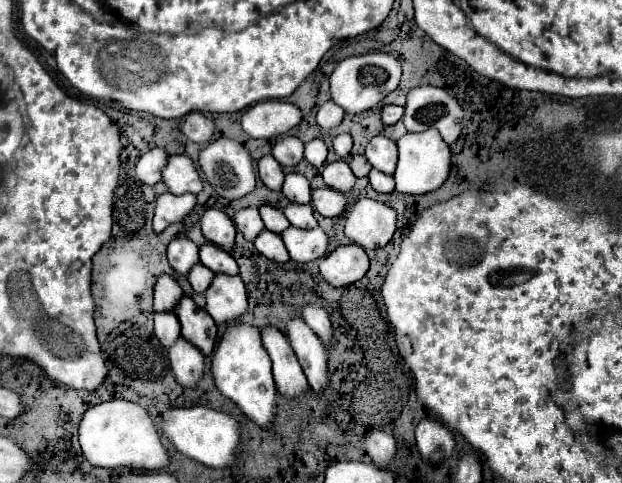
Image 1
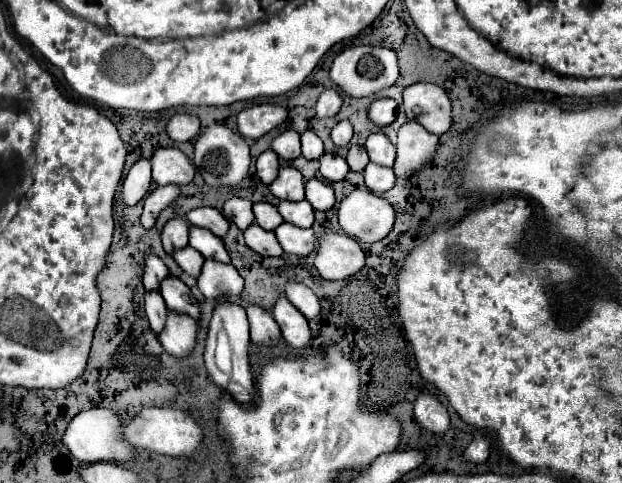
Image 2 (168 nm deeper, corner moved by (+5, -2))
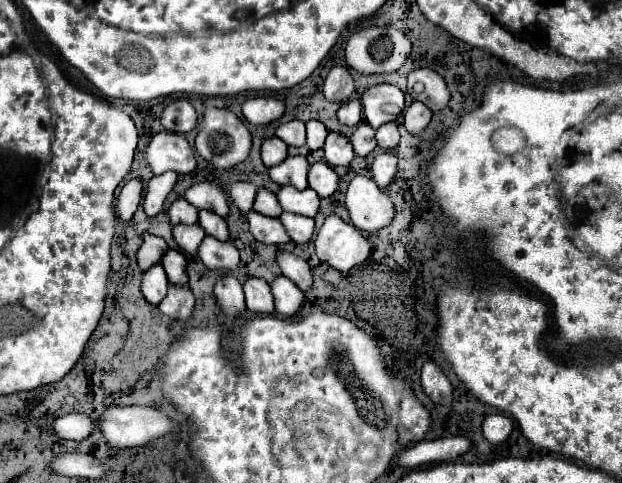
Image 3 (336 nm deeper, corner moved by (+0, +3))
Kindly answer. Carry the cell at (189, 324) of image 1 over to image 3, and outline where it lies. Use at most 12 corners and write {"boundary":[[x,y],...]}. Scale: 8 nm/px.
{"boundary":[[178,250],[162,258],[168,282],[188,286],[186,258]]}

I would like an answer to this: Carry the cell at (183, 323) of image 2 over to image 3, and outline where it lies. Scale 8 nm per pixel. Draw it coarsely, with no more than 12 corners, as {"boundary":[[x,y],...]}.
{"boundary":[[170,286],[162,314],[186,322],[194,308],[190,288]]}

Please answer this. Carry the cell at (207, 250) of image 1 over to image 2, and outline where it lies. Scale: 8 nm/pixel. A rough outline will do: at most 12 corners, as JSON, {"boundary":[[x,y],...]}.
{"boundary":[[191,227],[189,245],[205,259],[229,263],[223,241]]}

